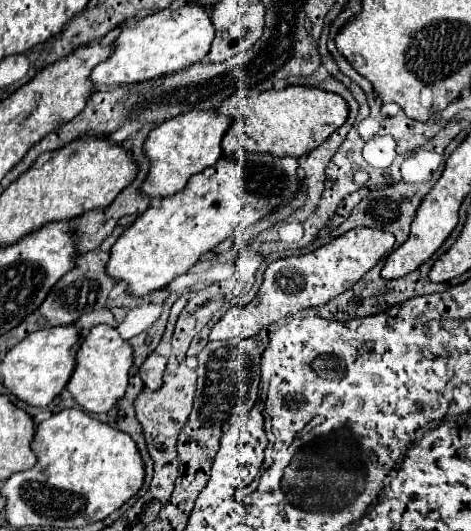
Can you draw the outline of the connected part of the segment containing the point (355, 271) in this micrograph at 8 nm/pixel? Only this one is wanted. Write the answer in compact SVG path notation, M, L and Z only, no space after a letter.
M351 229L333 241L321 245L313 253L293 255L269 263L265 269L265 281L259 287L255 299L243 307L231 307L209 331L211 341L231 337L255 337L263 327L291 317L301 309L319 307L353 287L371 267L375 267L395 245L395 237L379 229Z

